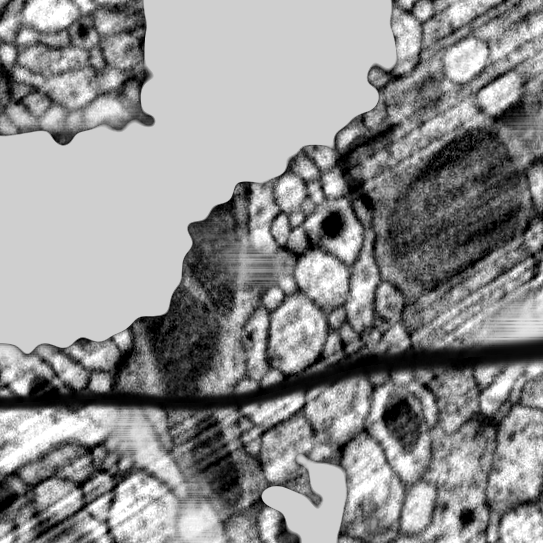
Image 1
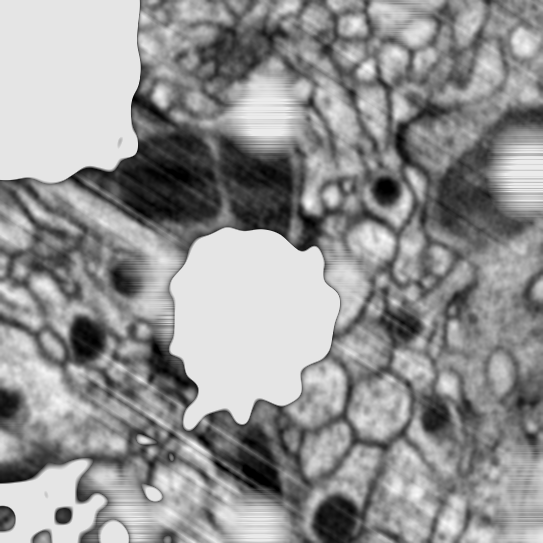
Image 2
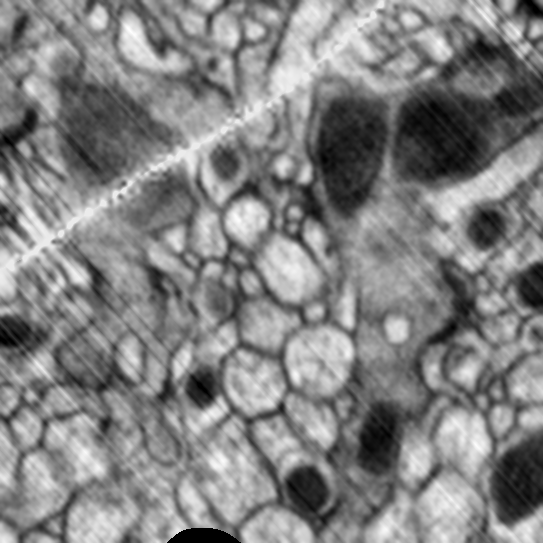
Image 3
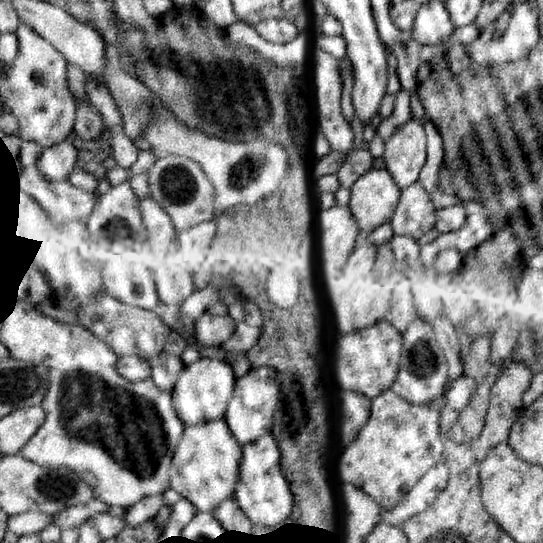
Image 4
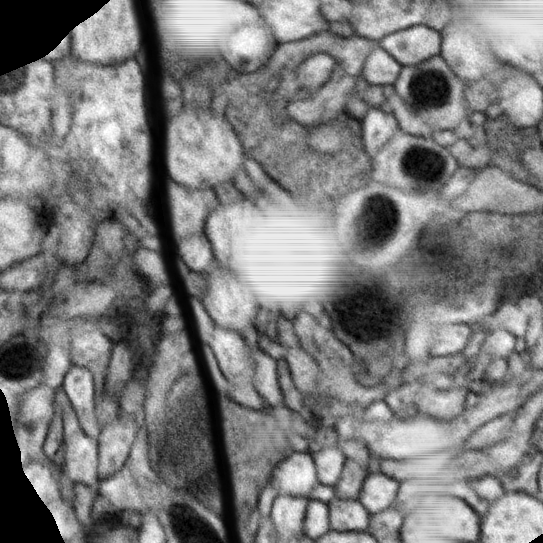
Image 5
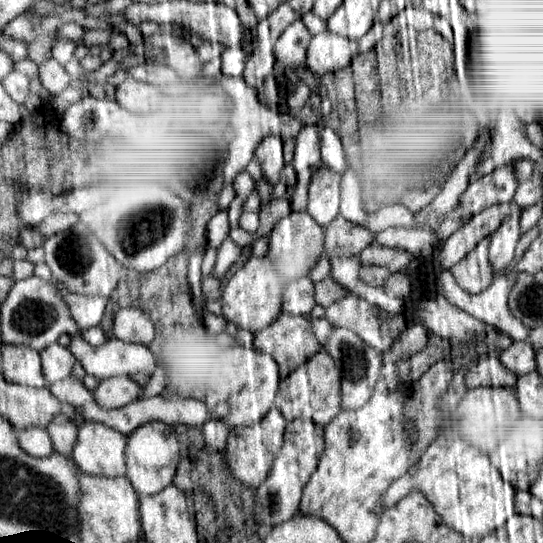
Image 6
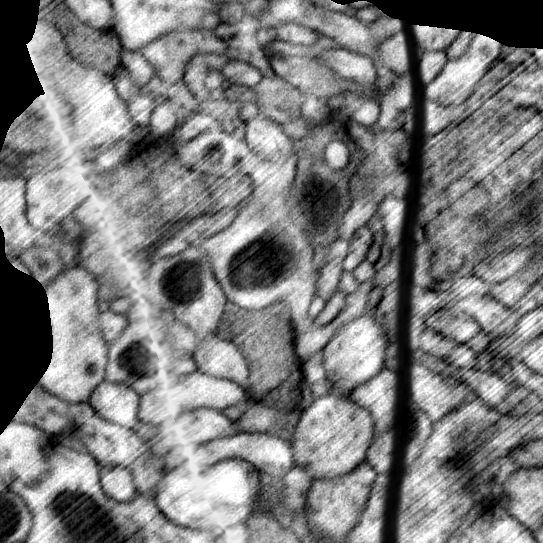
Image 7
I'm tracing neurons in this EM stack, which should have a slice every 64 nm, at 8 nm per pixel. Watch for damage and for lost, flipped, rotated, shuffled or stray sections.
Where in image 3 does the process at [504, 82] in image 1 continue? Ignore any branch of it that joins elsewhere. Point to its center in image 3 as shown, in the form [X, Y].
[37, 30]

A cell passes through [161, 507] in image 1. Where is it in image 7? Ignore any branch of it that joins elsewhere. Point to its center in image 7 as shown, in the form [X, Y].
[189, 494]

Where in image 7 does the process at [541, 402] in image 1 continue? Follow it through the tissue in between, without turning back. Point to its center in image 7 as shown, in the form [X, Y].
[536, 454]

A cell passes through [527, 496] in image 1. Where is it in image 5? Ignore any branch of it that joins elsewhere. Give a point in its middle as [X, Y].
[13, 232]

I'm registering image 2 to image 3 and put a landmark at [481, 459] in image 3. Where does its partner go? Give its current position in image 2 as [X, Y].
[158, 507]

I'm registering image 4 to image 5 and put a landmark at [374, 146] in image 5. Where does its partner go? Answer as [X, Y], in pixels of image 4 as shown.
[205, 231]

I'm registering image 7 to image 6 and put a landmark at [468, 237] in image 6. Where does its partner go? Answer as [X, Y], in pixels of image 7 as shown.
[542, 318]

